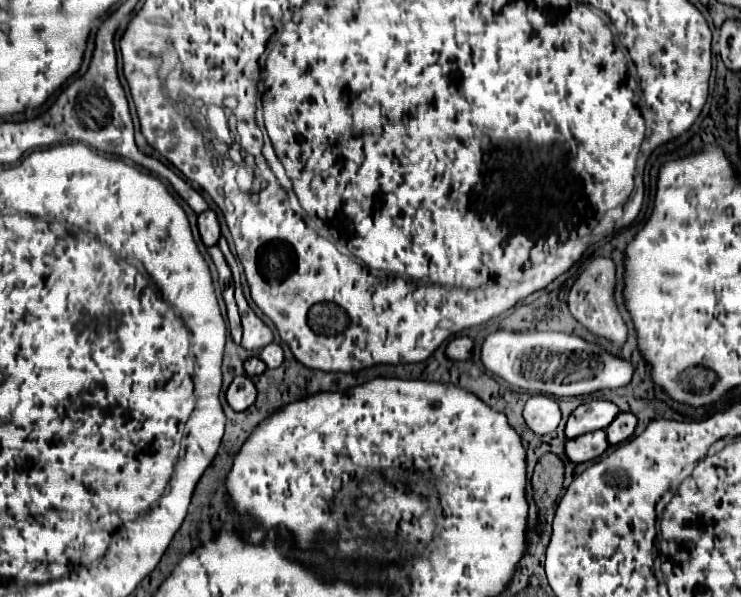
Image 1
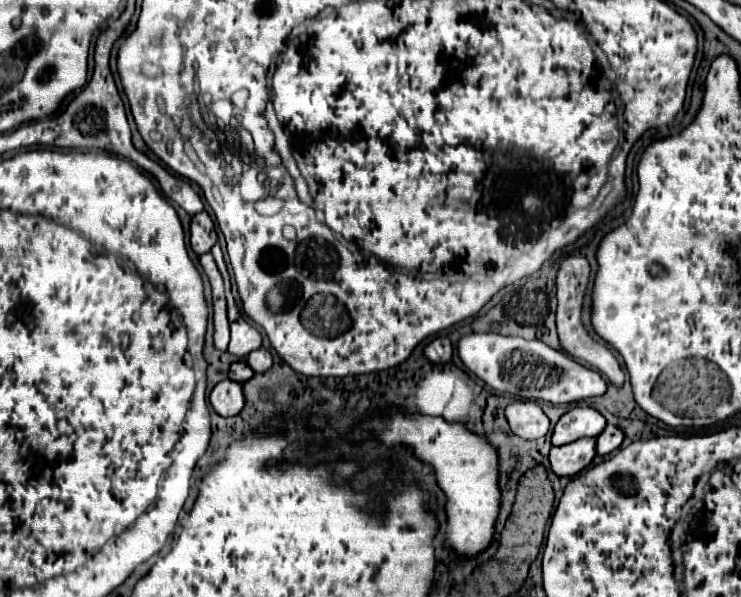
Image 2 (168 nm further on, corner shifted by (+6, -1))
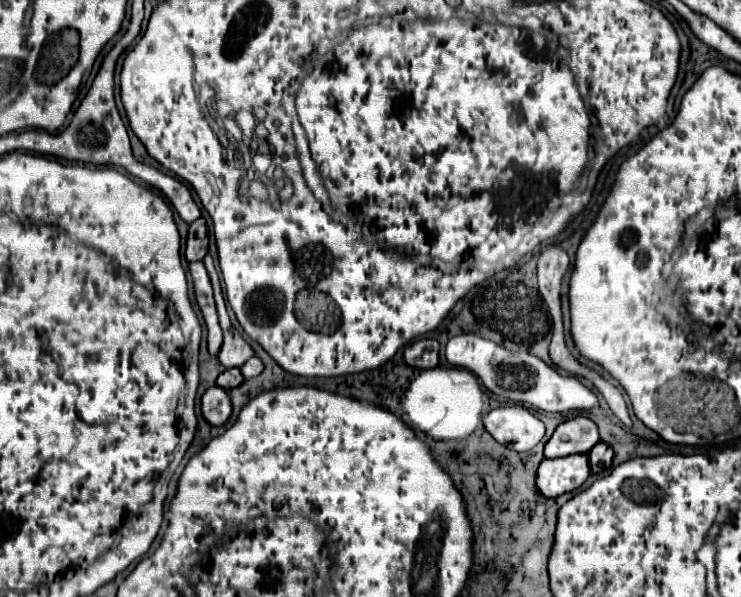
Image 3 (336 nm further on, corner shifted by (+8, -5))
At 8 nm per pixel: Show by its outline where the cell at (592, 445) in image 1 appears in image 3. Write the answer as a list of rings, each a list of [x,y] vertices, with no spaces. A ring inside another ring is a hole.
[[[586,454],[542,460],[536,472],[536,490],[544,498],[558,498],[578,490],[590,476]]]

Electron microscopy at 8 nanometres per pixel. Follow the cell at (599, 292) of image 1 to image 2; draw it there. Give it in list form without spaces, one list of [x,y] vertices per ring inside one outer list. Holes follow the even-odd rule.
[[[570,256],[566,260],[562,260],[560,270],[558,270],[558,278],[556,278],[556,298],[558,298],[558,310],[556,310],[556,324],[558,324],[558,336],[560,336],[560,346],[574,356],[576,360],[586,362],[588,366],[596,368],[600,374],[604,374],[608,378],[608,382],[622,386],[624,382],[624,372],[616,360],[616,356],[612,354],[612,350],[594,340],[588,330],[584,328],[580,316],[582,316],[582,304],[584,304],[584,292],[588,288],[588,280],[590,280],[590,264],[586,258],[582,256]]]

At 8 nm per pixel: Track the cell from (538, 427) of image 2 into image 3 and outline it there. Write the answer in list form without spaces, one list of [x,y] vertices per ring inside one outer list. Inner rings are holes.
[[[520,404],[494,408],[484,416],[484,428],[496,442],[516,452],[528,452],[544,438],[542,420]]]

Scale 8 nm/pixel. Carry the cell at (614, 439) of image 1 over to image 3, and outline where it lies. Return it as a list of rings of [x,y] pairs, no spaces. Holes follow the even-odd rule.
[[[598,442],[588,454],[588,462],[590,462],[592,474],[606,472],[610,468],[610,464],[612,464],[612,456],[614,456],[612,448],[608,444],[604,444],[604,442]]]

